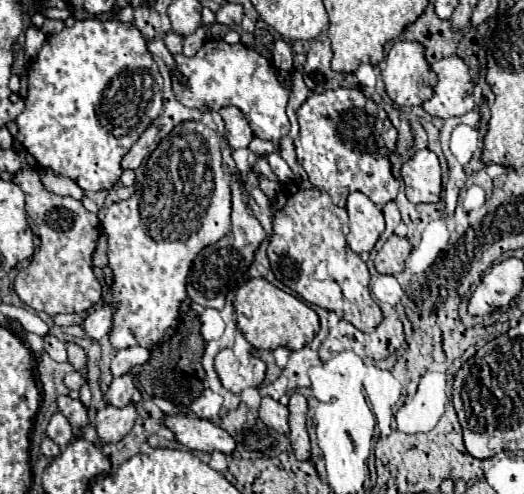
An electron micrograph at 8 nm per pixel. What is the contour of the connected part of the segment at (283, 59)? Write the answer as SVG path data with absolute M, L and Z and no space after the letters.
M283 40L274 43L272 49L272 62L278 70L292 72L293 68L293 52L290 44Z

